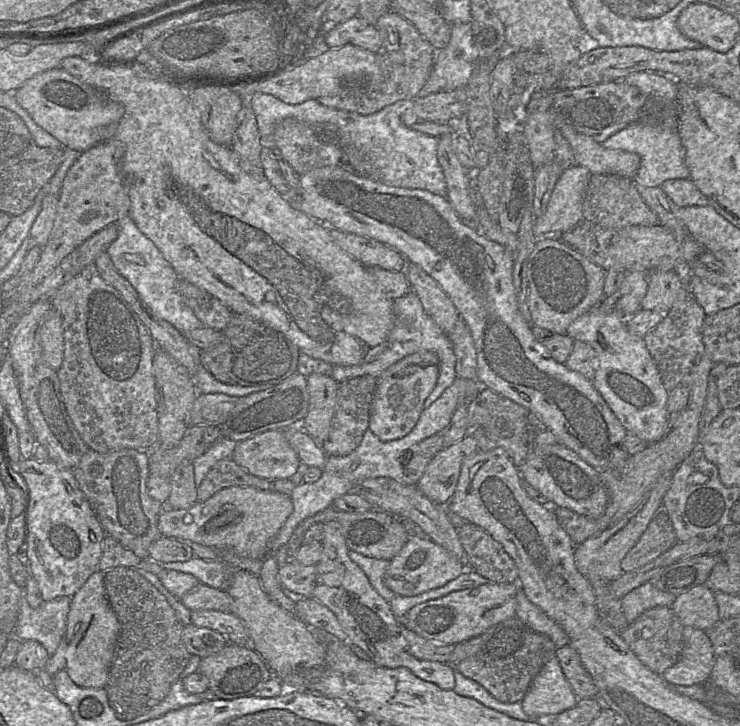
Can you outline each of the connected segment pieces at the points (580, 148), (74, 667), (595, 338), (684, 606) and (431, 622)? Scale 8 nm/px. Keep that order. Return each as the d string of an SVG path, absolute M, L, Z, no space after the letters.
M570 126L559 129L568 141L576 160L592 174L611 174L633 180L640 167L639 155L622 150L607 149L590 136L576 132Z
M97 570L71 597L64 640L66 667L72 681L84 688L104 688L112 663L120 624L105 593L104 573Z
M597 305L574 320L566 335L574 341L587 343L595 350L597 356L593 385L627 432L648 444L663 439L670 431L667 413L669 394L644 338L629 332L627 318L619 313L604 313Z
M706 584L677 595L671 608L684 627L707 631L719 621L714 592Z
M487 582L476 588L453 591L443 597L415 605L401 619L402 624L435 643L455 645L464 642L516 616L517 585L517 582Z

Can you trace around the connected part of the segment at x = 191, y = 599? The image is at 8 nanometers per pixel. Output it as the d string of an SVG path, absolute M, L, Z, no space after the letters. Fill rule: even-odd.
M199 583L181 597L181 602L189 610L218 610L231 612L232 600L225 590Z

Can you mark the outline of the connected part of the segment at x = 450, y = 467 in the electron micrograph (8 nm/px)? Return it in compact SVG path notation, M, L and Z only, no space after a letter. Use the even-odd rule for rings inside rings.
M471 433L444 447L431 458L417 488L433 503L446 506L454 494L463 460L478 450L477 441Z

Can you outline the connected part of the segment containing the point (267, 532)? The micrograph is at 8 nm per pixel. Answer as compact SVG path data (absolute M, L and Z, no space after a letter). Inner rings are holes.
M251 486L223 488L209 499L197 502L188 509L163 509L158 529L163 537L198 543L216 550L233 550L242 557L264 559L269 555L269 543L293 512L291 497L280 492L261 490Z

